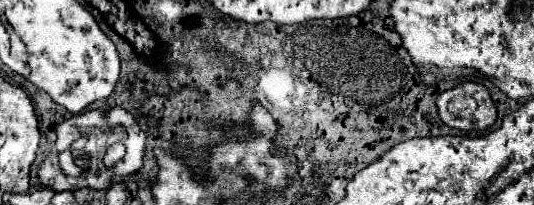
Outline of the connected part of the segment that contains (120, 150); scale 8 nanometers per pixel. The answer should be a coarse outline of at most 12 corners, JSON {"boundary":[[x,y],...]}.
{"boundary":[[115,143],[103,157],[105,167],[113,169],[123,155],[125,145]]}

